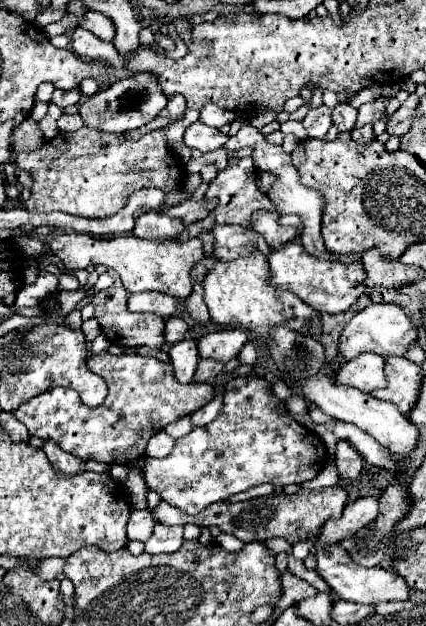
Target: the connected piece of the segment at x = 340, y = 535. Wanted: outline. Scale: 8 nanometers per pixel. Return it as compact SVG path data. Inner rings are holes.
M359 497L357 501L351 501L347 503L345 511L343 511L343 517L341 519L333 519L333 521L327 521L321 529L321 535L317 539L317 543L313 545L313 549L309 551L309 555L305 557L303 565L305 569L315 569L317 567L317 551L323 549L325 545L333 545L333 543L339 543L343 539L349 539L353 537L361 527L369 525L377 515L377 499L373 497Z

